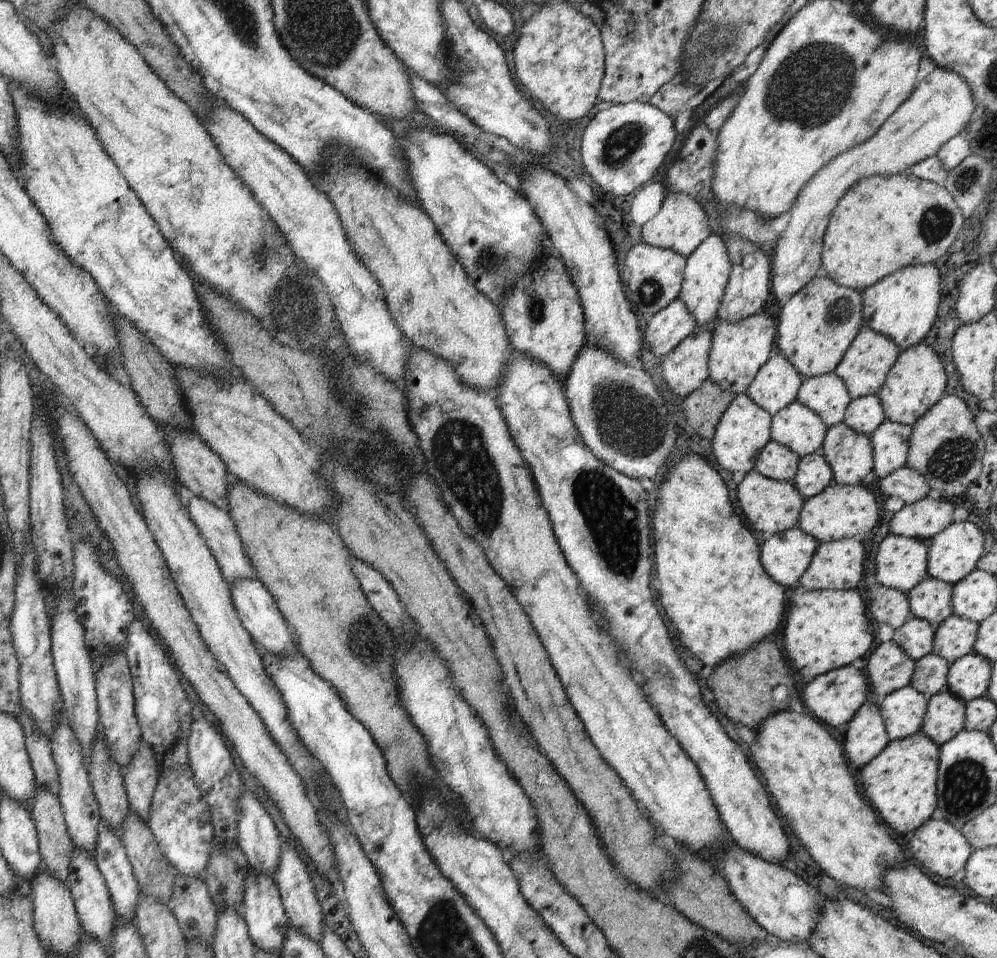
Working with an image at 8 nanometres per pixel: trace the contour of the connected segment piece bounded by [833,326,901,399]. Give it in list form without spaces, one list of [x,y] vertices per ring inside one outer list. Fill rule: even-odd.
[[[864,326],[833,372],[844,381],[853,399],[876,395],[886,380],[888,371],[894,366],[900,351],[901,348],[888,335]]]

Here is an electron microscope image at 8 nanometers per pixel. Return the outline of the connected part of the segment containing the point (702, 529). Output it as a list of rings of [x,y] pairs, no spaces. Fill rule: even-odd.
[[[688,454],[684,456],[680,462],[676,463],[671,468],[665,469],[664,474],[668,480],[663,480],[657,483],[655,492],[652,494],[651,502],[655,505],[654,518],[652,521],[652,534],[654,534],[654,547],[653,547],[653,563],[656,564],[656,575],[660,582],[660,604],[668,616],[668,620],[672,622],[672,626],[680,632],[680,640],[682,644],[692,650],[692,654],[706,664],[706,666],[713,666],[716,668],[719,664],[722,664],[727,658],[734,655],[742,654],[747,651],[752,645],[763,641],[766,638],[773,638],[774,630],[780,626],[782,618],[784,618],[784,612],[787,611],[788,598],[791,591],[787,587],[778,584],[775,580],[772,580],[768,573],[764,570],[760,560],[760,547],[756,542],[756,538],[752,535],[752,532],[742,524],[742,518],[738,517],[738,514],[732,509],[730,503],[730,494],[728,494],[728,488],[720,474],[714,469],[702,456],[698,454]]]

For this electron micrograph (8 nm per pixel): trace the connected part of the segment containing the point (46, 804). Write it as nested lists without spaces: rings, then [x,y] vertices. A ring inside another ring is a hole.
[[[38,785],[30,814],[37,830],[43,869],[61,883],[66,882],[75,848],[56,791]]]

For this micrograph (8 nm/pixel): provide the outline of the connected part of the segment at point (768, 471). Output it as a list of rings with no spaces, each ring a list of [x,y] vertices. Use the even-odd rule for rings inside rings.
[[[770,441],[757,456],[755,469],[777,481],[791,481],[798,470],[801,456],[779,442]]]

